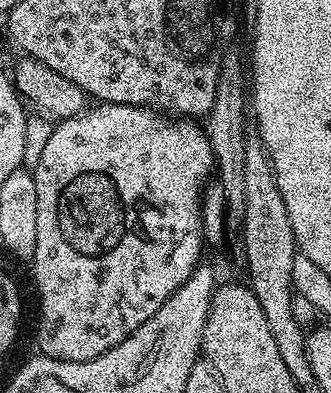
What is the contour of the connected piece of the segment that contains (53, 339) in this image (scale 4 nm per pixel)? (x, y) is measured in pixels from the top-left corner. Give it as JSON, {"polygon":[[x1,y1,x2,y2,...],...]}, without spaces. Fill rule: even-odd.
{"polygon":[[95,104,74,117,54,125,40,159,32,166,36,179,36,251,32,258,34,281,42,300,42,318,38,321,38,345,47,357,61,361,87,361,104,355,116,343,128,339,144,319,152,319,160,307,181,287,203,260,202,249,202,190,215,172,214,152,201,124,190,119,171,119,145,105]]}

